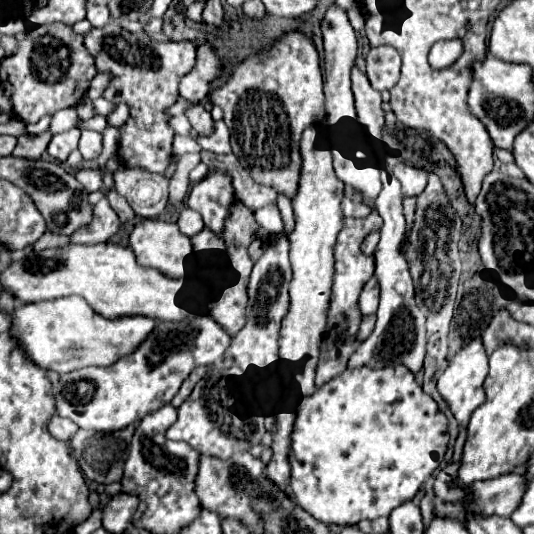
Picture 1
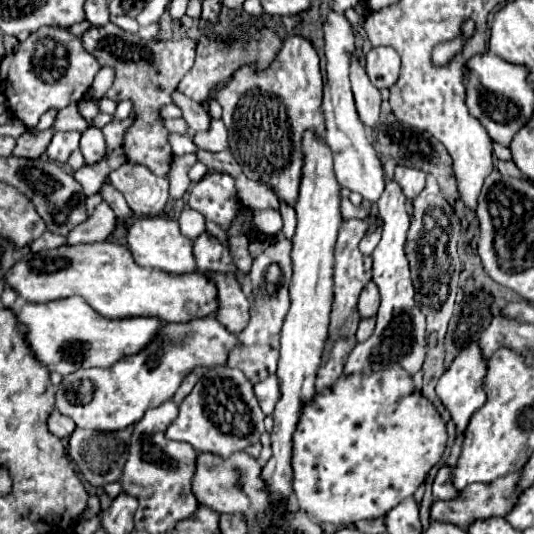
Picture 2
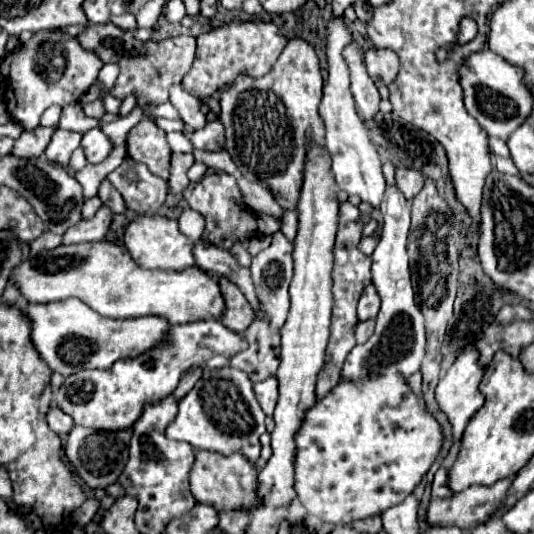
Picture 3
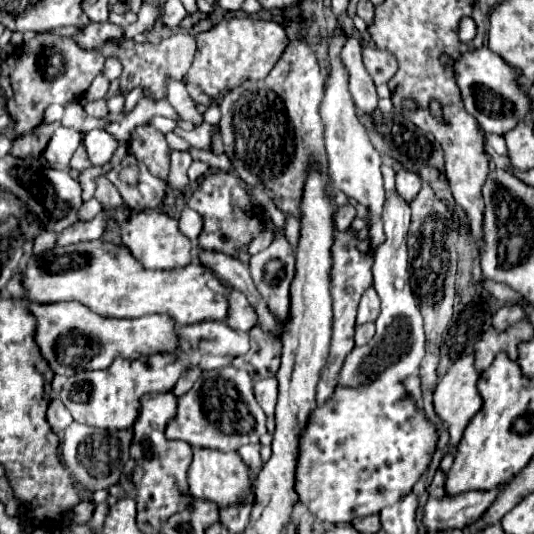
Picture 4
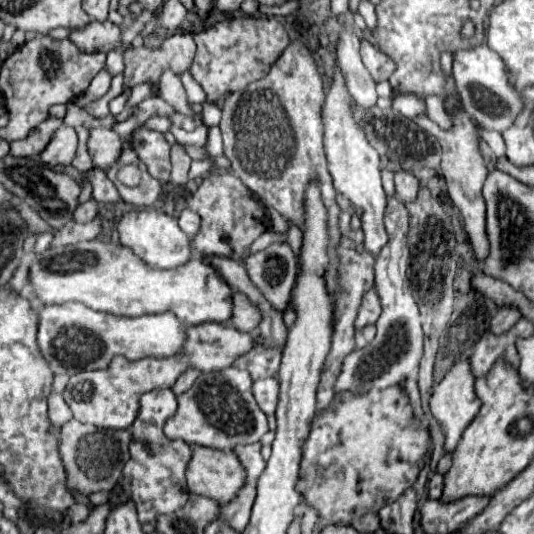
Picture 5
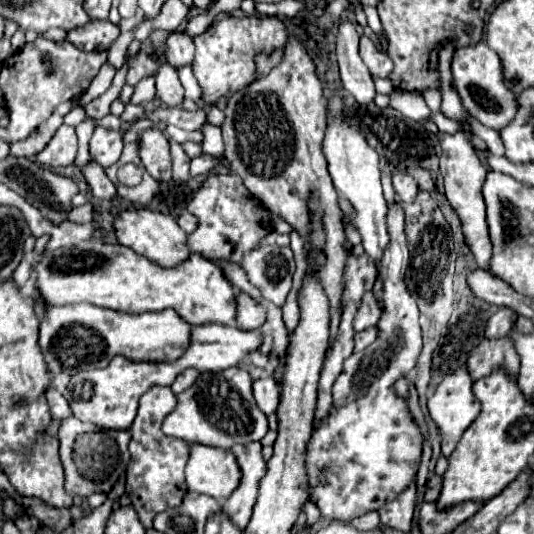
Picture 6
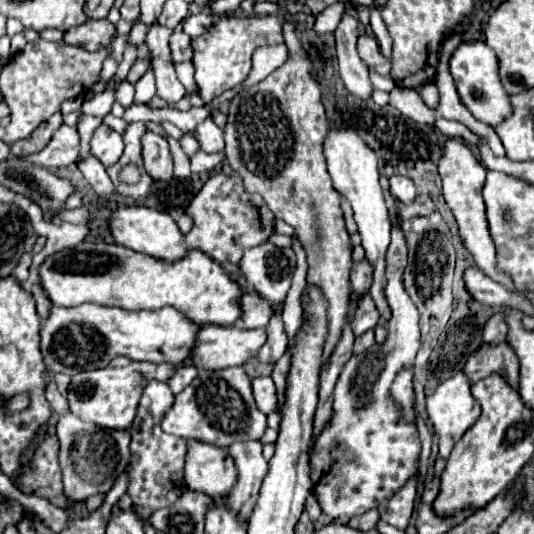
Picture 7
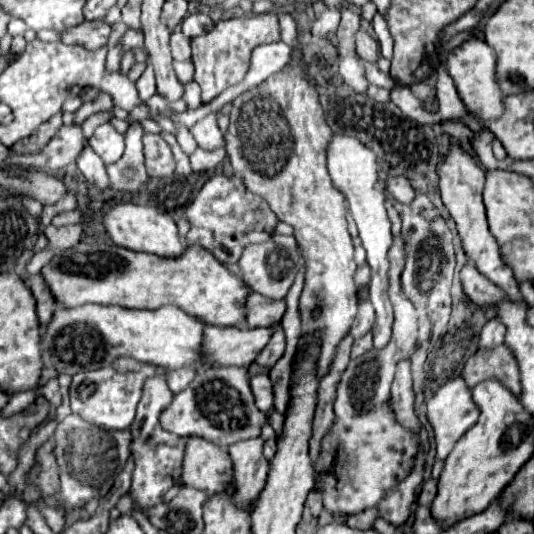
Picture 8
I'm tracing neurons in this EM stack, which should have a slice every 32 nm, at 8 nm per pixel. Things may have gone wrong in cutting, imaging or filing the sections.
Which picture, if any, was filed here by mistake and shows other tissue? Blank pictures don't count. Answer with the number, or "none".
none

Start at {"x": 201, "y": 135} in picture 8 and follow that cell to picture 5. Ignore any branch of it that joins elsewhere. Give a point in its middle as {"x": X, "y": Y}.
{"x": 215, "y": 144}

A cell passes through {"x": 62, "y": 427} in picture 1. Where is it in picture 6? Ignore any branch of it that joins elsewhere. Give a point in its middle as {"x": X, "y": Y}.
{"x": 60, "y": 409}

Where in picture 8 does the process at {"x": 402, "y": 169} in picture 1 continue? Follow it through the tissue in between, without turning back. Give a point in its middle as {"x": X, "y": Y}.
{"x": 401, "y": 188}

